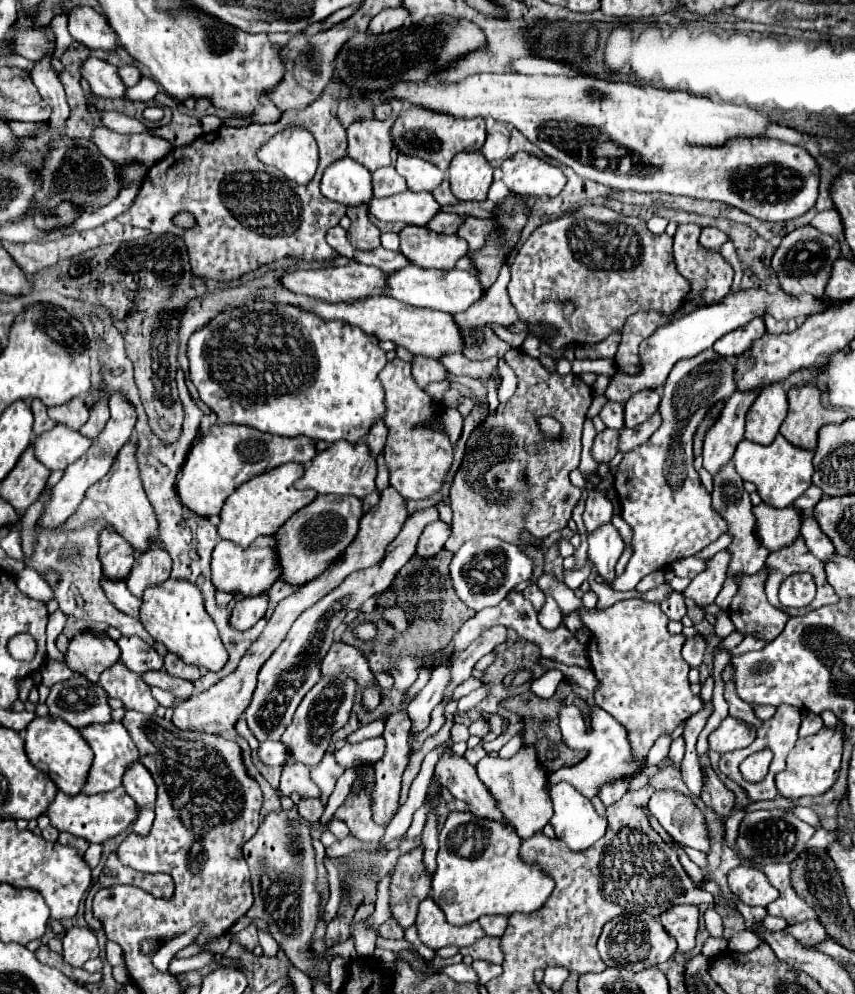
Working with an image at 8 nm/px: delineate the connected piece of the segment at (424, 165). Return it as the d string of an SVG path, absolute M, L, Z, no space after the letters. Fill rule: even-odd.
M398 154L394 168L406 180L410 192L434 192L434 188L438 188L446 178L446 172L438 170L430 162L402 154Z

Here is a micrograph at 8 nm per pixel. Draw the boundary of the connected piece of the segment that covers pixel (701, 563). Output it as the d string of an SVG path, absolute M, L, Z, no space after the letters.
M692 556L680 558L680 560L672 562L672 568L674 568L676 576L693 579L706 568L706 561L692 558Z

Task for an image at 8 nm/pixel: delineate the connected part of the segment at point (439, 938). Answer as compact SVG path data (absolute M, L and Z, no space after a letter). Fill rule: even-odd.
M426 898L420 902L416 928L418 928L420 940L432 950L438 950L442 946L464 948L484 936L484 930L480 928L478 922L466 924L462 928L448 924L444 918L444 912L436 906L436 902L432 898Z

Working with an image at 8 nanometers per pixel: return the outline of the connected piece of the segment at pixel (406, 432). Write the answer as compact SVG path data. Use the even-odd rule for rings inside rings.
M400 358L386 364L386 370L378 374L386 390L386 420L388 442L384 448L384 460L390 472L390 486L400 492L404 500L434 498L446 484L446 476L454 462L454 446L446 432L432 430L432 422L442 414L442 404L420 390L410 374L412 366Z

